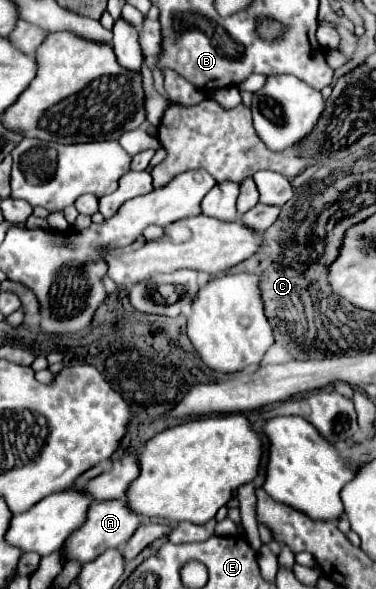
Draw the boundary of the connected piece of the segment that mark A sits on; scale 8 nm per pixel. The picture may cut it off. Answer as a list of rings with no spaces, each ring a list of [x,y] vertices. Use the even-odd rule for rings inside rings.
[[[107,500],[107,502],[93,502],[89,506],[87,512],[87,520],[85,524],[81,524],[75,532],[69,534],[69,538],[63,544],[63,552],[67,560],[77,560],[81,564],[91,562],[93,558],[97,558],[99,554],[103,554],[109,548],[121,548],[129,536],[133,536],[133,532],[137,530],[137,526],[141,524],[139,516],[131,510],[125,508],[125,500]]]

